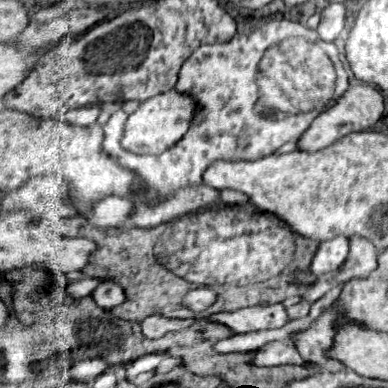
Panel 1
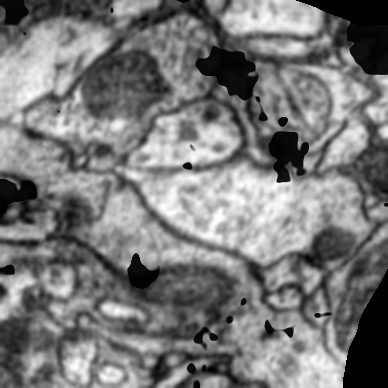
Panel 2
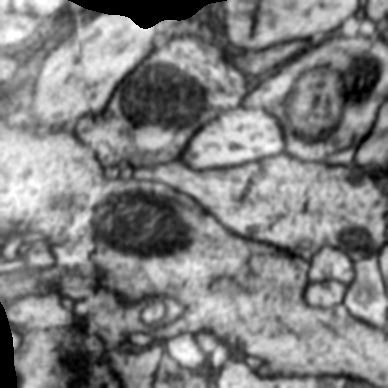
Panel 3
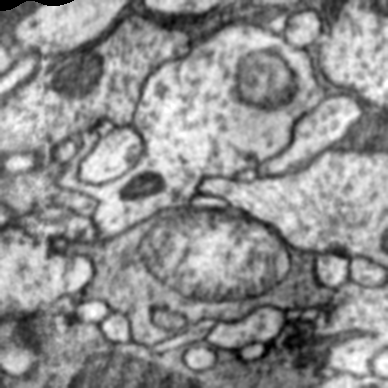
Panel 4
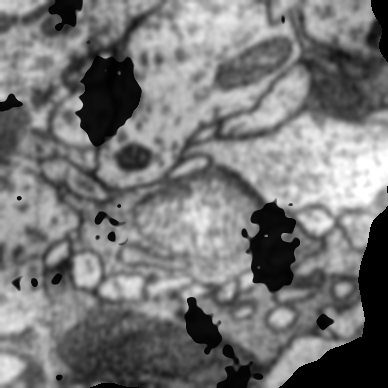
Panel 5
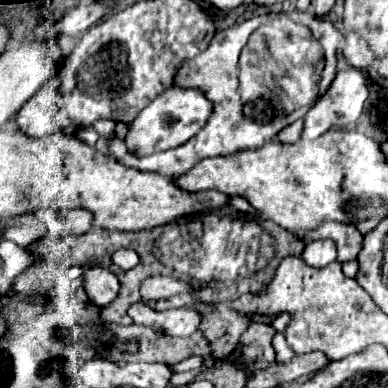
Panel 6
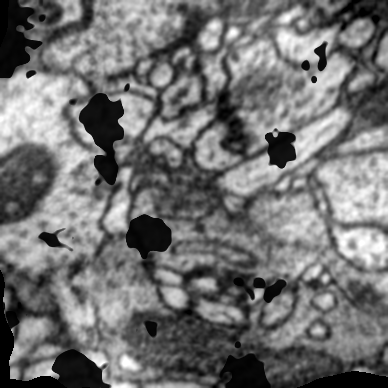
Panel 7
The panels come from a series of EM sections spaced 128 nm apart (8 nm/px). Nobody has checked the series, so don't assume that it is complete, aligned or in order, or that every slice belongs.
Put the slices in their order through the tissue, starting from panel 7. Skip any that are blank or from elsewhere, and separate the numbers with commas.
7, 5, 4, 1, 6, 2, 3

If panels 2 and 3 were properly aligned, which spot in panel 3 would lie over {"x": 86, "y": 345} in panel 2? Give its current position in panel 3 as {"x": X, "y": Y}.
{"x": 152, "y": 361}

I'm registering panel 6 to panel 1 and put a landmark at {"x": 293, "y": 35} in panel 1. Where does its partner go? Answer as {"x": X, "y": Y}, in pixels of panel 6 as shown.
{"x": 278, "y": 23}

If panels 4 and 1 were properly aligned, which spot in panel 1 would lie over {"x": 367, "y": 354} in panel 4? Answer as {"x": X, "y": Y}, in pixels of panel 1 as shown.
{"x": 363, "y": 356}

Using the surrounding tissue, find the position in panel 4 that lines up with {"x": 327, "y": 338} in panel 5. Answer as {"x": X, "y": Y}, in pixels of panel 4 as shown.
{"x": 357, "y": 381}

